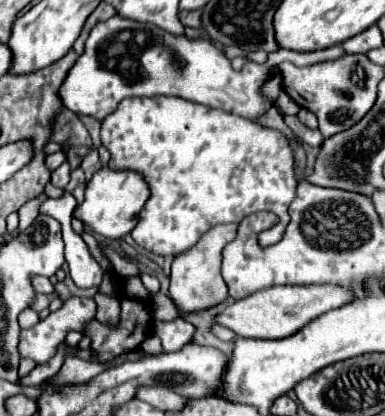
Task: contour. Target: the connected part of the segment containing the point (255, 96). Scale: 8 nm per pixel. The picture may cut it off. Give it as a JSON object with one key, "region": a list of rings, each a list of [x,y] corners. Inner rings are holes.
{"region":[[[114,16],[92,28],[84,54],[70,68],[66,80],[62,82],[60,100],[70,112],[88,114],[98,120],[104,120],[116,110],[118,102],[130,96],[178,96],[188,102],[258,120],[272,106],[262,94],[262,86],[270,80],[272,66],[278,66],[286,60],[298,66],[308,66],[334,60],[342,54],[344,50],[340,46],[318,52],[290,52],[280,48],[278,52],[268,54],[264,64],[246,62],[242,70],[234,70],[224,52],[210,40],[172,36],[154,24]]]}

